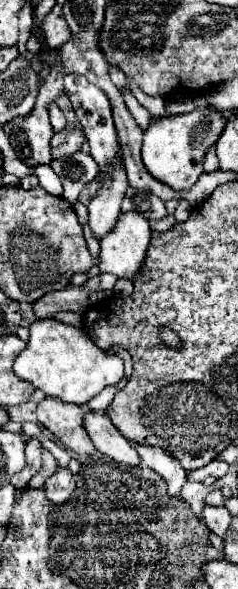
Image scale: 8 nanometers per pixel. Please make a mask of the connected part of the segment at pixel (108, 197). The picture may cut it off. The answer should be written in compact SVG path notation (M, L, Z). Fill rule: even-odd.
M115 166L111 170L111 176L105 180L103 188L97 192L97 196L89 202L89 226L93 232L93 238L101 240L103 234L109 234L115 228L115 222L121 214L121 200L127 190L127 176L123 166Z

